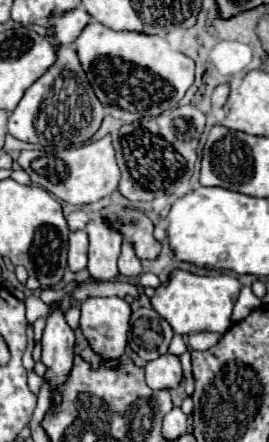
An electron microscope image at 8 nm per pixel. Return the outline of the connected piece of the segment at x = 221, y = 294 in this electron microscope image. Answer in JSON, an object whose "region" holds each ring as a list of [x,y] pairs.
{"region":[[[175,269],[169,275],[169,281],[159,285],[155,289],[155,295],[151,297],[151,305],[153,309],[167,319],[167,323],[173,327],[175,335],[169,351],[173,355],[181,355],[183,351],[187,351],[187,345],[183,341],[181,335],[189,335],[189,333],[197,333],[197,331],[217,331],[217,333],[225,333],[231,325],[231,311],[235,305],[235,299],[239,295],[241,283],[231,277],[231,275],[215,275],[215,277],[201,277],[183,269]]]}

